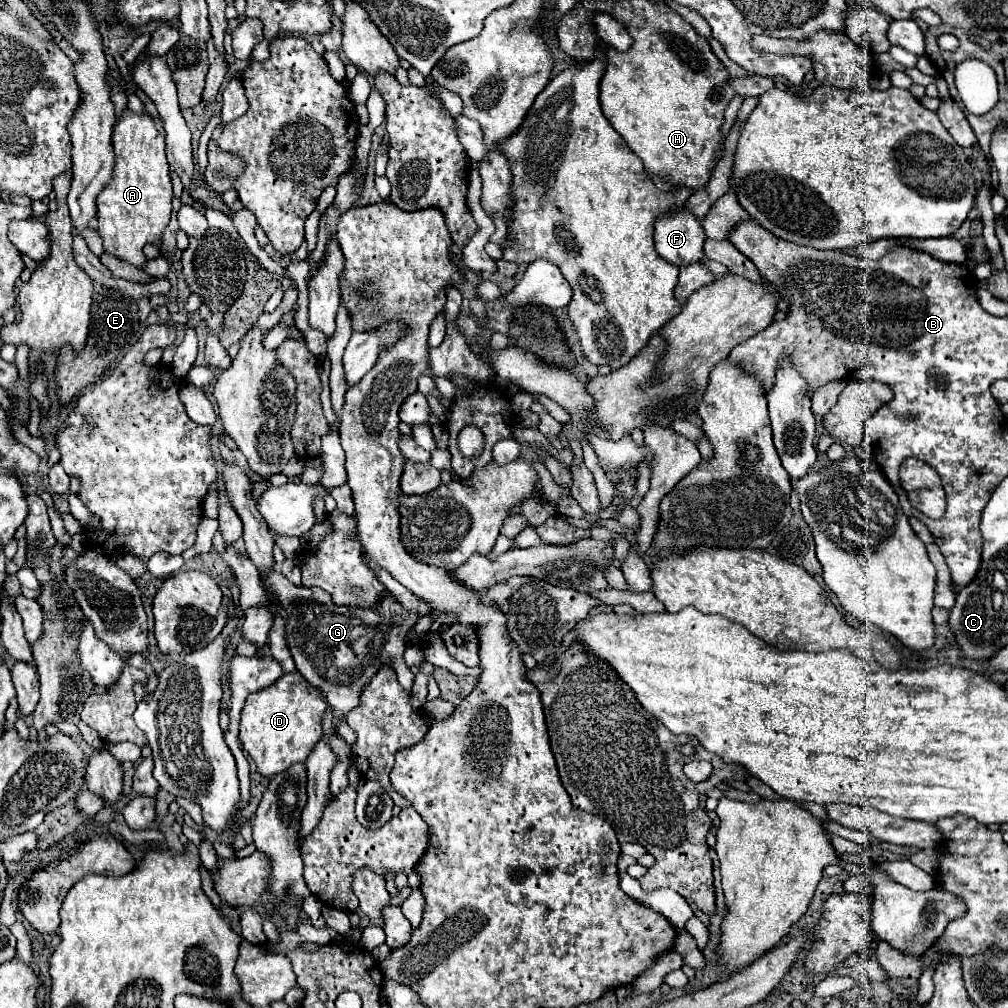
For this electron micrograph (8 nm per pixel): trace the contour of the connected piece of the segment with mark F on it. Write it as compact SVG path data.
M679 208L673 216L655 224L655 250L673 266L687 266L703 260L705 234L701 222Z

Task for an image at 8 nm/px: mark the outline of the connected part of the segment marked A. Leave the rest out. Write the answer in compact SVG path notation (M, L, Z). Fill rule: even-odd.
M127 110L115 124L113 148L113 180L107 184L105 192L97 196L97 230L107 254L143 268L147 264L143 246L153 244L163 250L163 230L167 228L171 216L173 186L169 162L165 160L165 130L161 120L149 116L147 112L135 114Z

